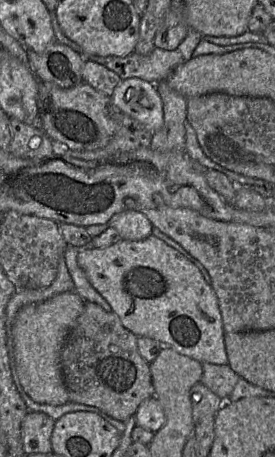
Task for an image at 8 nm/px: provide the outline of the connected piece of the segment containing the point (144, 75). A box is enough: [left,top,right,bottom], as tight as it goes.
[84,29,202,86]

